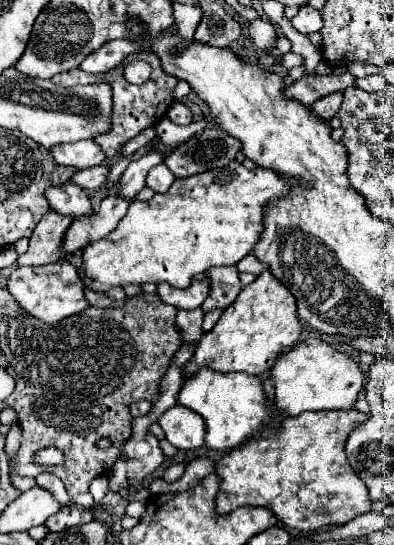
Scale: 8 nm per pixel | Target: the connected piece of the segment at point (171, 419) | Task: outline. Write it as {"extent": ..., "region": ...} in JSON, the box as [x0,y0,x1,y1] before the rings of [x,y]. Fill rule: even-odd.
{"extent":[157,403,205,449],"region":[[[175,403],[157,419],[165,439],[177,449],[197,449],[205,443],[205,423],[199,413]]]}

